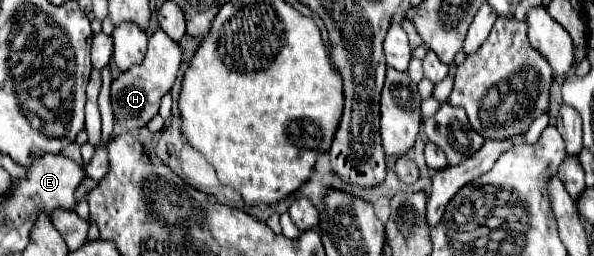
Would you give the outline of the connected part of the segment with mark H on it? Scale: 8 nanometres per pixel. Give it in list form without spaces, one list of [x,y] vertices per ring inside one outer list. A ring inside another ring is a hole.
[[[156,31],[148,39],[148,51],[144,55],[144,63],[130,67],[128,71],[120,73],[110,87],[110,105],[114,111],[114,121],[126,125],[130,131],[146,125],[156,113],[164,93],[170,91],[172,83],[176,81],[176,73],[182,61],[182,51],[178,43],[174,43],[164,31]]]

